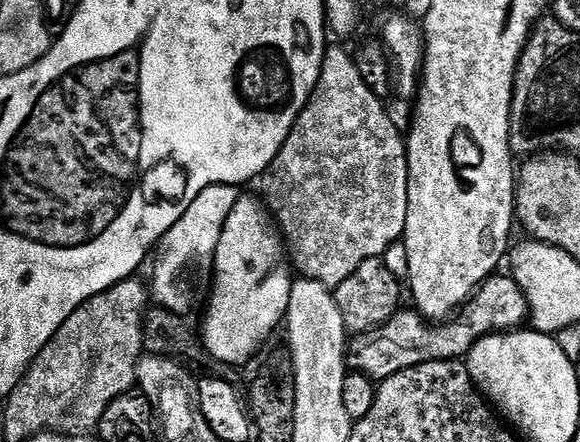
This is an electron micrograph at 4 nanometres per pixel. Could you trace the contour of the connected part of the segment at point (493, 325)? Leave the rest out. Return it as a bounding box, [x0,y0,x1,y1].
[349,275,529,383]

